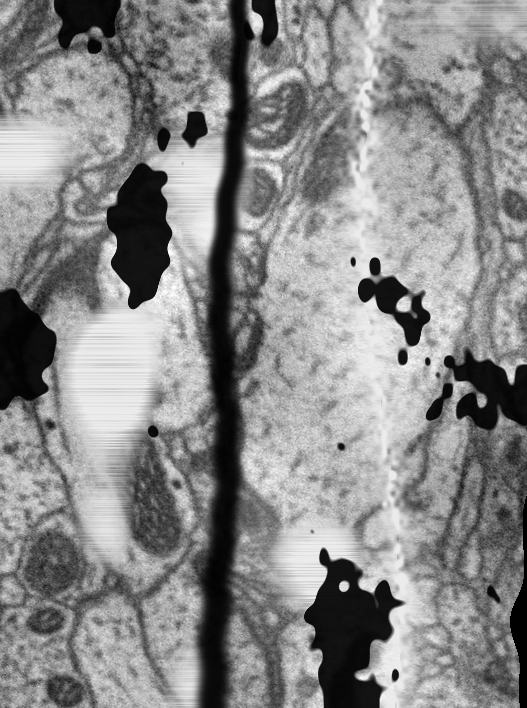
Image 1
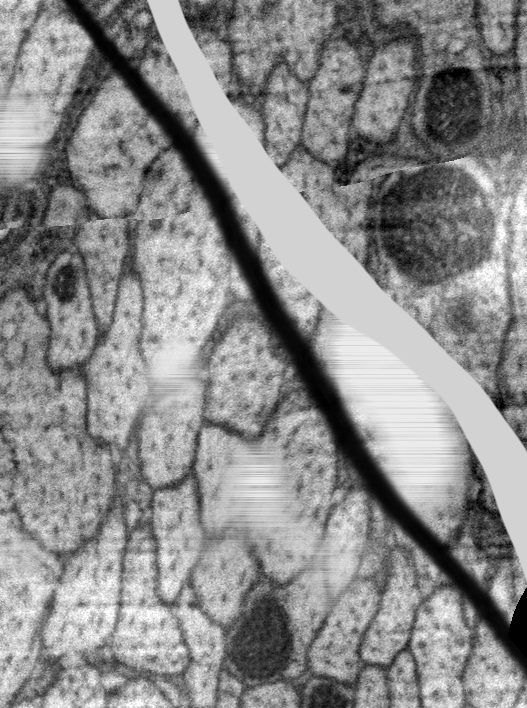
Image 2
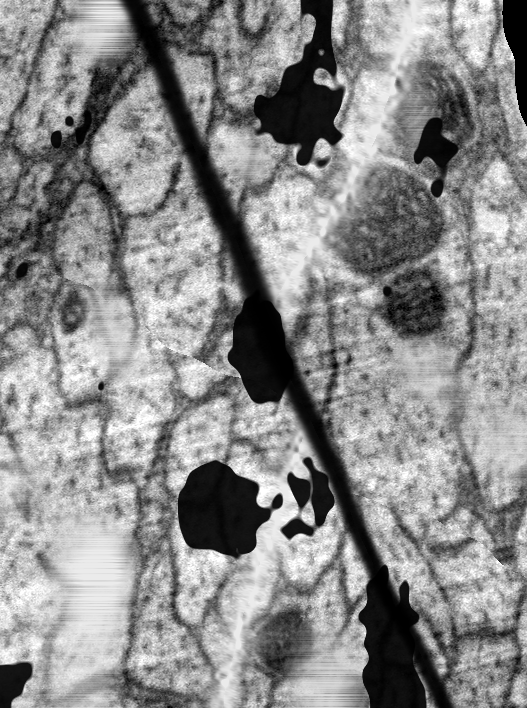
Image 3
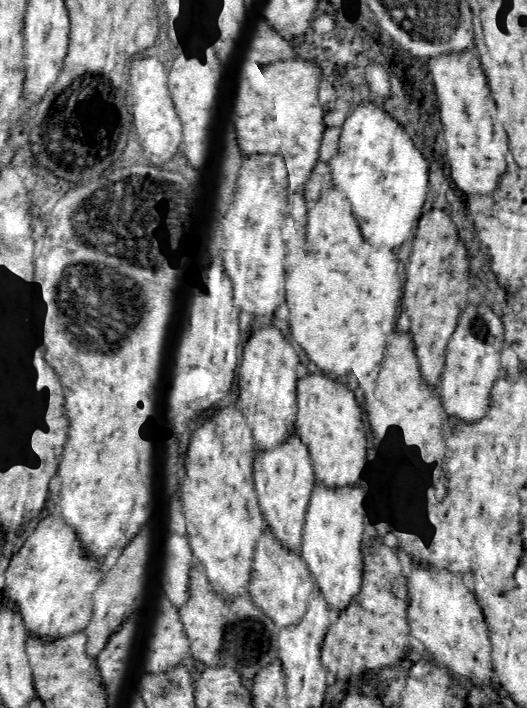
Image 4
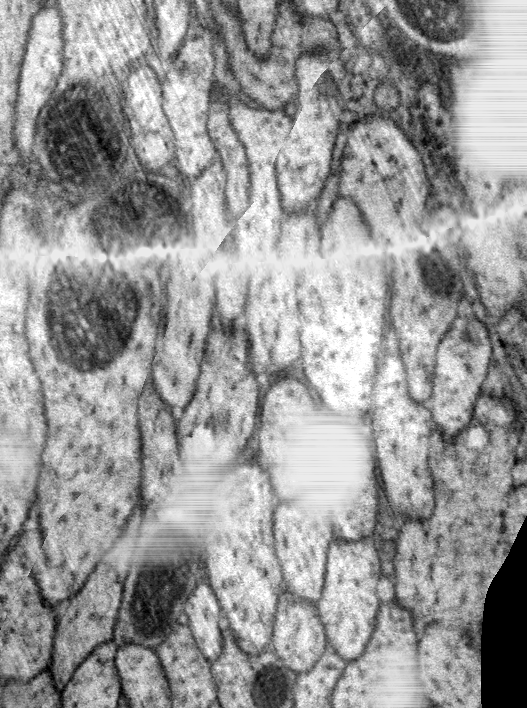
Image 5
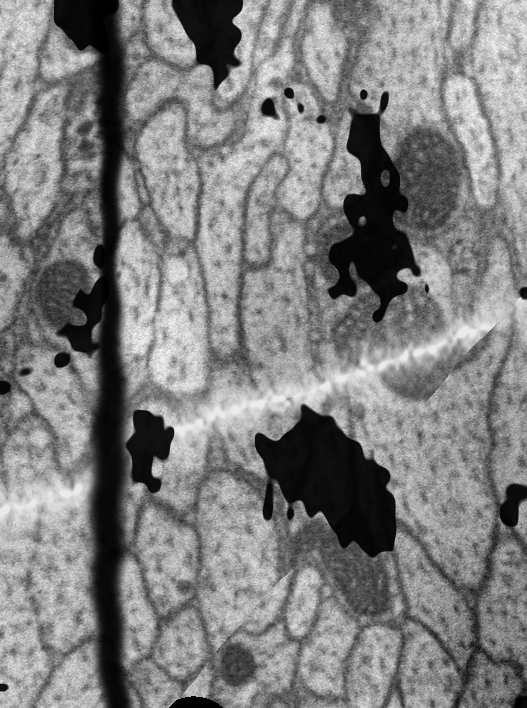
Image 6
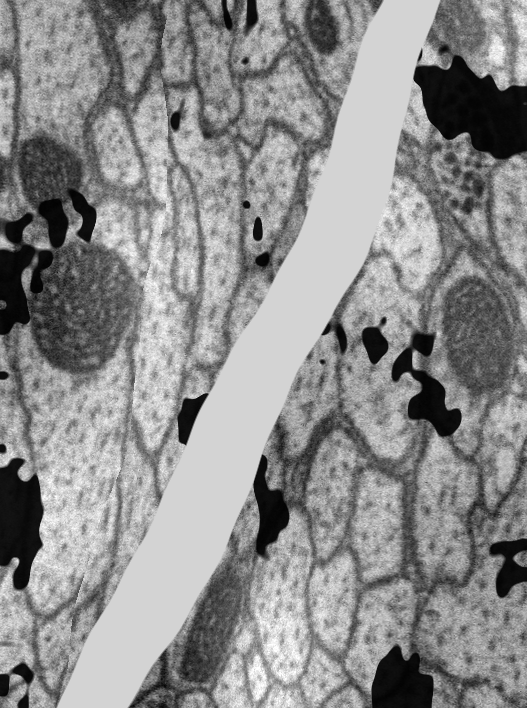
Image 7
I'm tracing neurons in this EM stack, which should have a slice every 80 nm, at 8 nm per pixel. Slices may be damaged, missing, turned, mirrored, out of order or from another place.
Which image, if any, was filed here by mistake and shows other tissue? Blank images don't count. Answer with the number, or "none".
1

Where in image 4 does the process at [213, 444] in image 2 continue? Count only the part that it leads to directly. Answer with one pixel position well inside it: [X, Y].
[283, 479]

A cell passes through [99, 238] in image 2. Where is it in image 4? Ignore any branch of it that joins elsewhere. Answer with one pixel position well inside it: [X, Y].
[437, 282]

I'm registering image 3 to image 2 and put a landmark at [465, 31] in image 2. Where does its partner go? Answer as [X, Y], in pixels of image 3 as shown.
[440, 25]

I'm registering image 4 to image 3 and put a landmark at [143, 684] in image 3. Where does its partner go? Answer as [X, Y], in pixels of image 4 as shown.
[388, 649]

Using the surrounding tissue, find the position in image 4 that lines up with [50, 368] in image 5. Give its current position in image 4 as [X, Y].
[64, 364]

